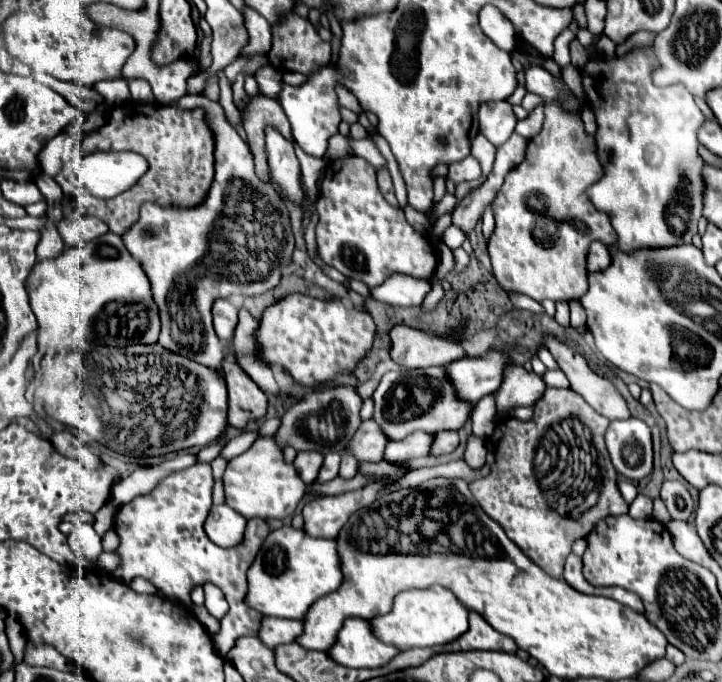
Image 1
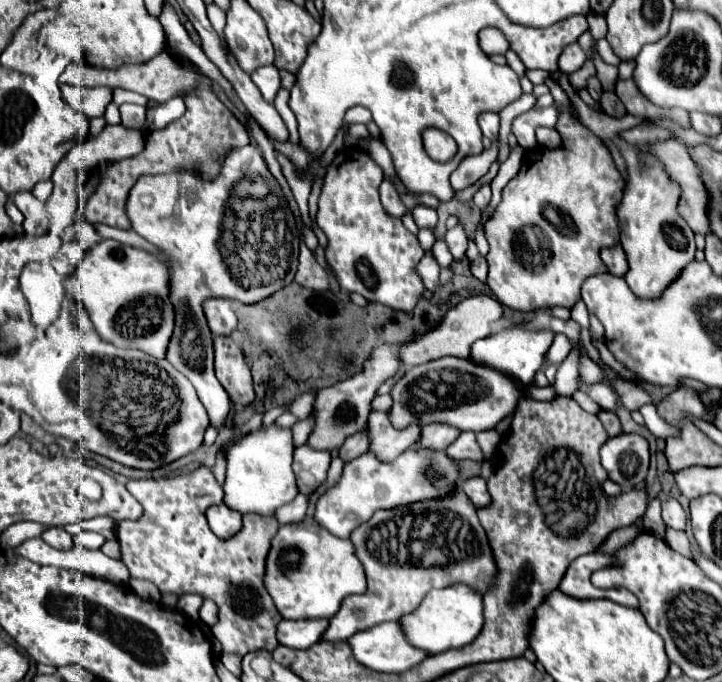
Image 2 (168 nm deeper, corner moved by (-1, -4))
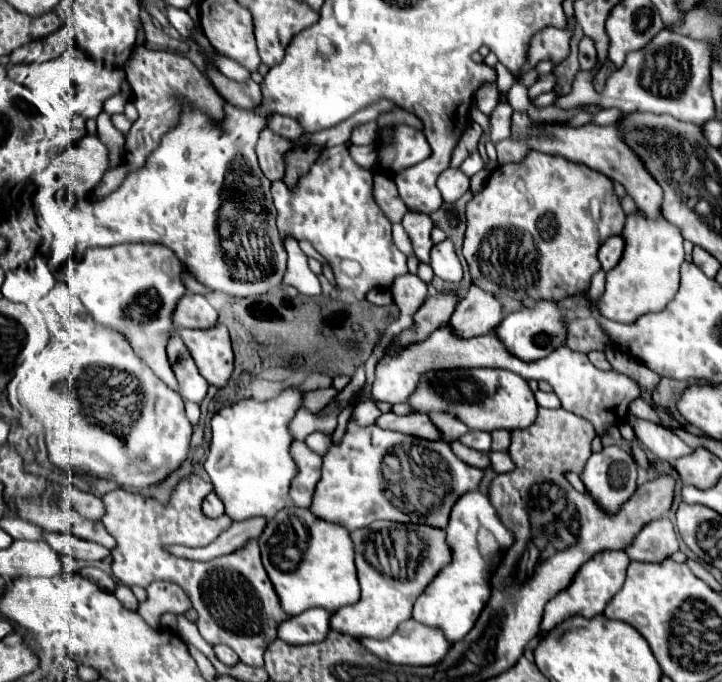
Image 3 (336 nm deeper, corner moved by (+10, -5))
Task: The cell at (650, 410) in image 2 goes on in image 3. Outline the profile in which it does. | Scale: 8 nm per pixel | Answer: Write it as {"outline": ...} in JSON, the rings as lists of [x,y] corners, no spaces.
{"outline":[[[628,416],[628,424],[634,428],[638,440],[644,444],[646,450],[650,450],[656,458],[664,462],[676,462],[682,456],[692,454],[692,448],[686,446],[678,436],[674,436],[668,428],[662,424],[650,422],[650,420],[640,420],[636,416]]]}

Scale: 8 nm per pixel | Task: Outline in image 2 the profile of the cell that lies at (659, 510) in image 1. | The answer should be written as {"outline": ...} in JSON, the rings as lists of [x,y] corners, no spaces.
{"outline":[[[667,527],[665,541],[667,541],[677,553],[683,553],[685,557],[693,559],[693,551],[691,551],[691,545],[689,545],[689,539],[687,539],[685,531],[679,531],[679,529],[671,529],[671,527]]]}

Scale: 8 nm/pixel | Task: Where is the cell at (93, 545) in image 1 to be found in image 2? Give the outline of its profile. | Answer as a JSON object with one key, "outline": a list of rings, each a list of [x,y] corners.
{"outline":[[[51,527],[41,537],[43,537],[45,543],[53,545],[55,549],[73,549],[75,547],[73,535],[69,535],[63,527]]]}

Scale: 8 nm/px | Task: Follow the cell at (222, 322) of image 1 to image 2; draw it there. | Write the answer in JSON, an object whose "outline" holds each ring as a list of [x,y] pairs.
{"outline":[[[207,299],[203,309],[213,335],[231,335],[237,329],[237,315],[227,299]]]}

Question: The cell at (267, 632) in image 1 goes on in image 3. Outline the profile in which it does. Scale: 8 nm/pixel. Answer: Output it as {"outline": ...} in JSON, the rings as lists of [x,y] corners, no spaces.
{"outline":[[[312,608],[296,618],[290,618],[278,626],[278,638],[288,644],[314,644],[322,642],[330,632],[332,612]]]}

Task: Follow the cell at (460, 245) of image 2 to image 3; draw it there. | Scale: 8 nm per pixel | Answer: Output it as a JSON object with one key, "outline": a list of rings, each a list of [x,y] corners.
{"outline":[[[444,240],[442,244],[436,244],[432,248],[432,262],[430,262],[434,274],[448,282],[458,282],[462,278],[462,264],[454,252],[454,246],[450,240]]]}

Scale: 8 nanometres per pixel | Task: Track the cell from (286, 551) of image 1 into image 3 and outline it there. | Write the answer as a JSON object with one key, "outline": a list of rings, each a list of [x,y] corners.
{"outline":[[[282,508],[266,524],[258,544],[262,550],[262,564],[288,614],[296,616],[316,606],[336,612],[360,600],[354,546],[344,526],[316,518],[308,508]]]}

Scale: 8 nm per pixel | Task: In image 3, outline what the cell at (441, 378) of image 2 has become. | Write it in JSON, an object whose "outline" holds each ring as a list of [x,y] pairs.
{"outline":[[[440,370],[420,376],[420,386],[412,394],[410,404],[418,412],[450,412],[468,424],[470,430],[492,432],[498,428],[528,428],[536,420],[538,404],[528,382],[508,370]]]}

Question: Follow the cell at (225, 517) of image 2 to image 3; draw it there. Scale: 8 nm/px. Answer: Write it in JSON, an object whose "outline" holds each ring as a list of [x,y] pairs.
{"outline":[[[210,492],[210,494],[206,496],[202,508],[204,508],[204,514],[210,516],[210,518],[218,518],[218,516],[224,514],[224,504],[222,504],[220,498],[216,496],[216,492]]]}

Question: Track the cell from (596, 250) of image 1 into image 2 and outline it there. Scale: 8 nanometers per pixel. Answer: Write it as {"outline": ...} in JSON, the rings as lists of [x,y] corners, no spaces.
{"outline":[[[621,245],[603,249],[601,251],[601,259],[603,259],[603,263],[605,263],[605,267],[607,267],[607,271],[611,275],[623,277],[627,273],[627,259],[625,259],[625,253],[623,253]]]}

